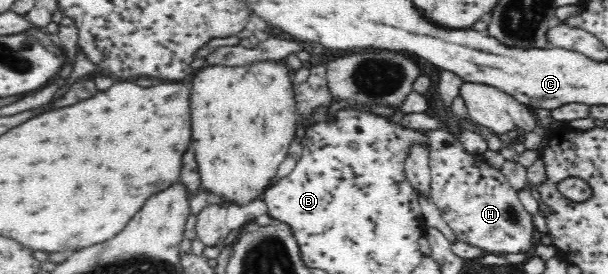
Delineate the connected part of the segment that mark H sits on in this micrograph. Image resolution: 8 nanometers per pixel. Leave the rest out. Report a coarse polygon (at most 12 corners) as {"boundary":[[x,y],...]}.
{"boundary":[[446,130],[431,196],[460,242],[527,254],[538,232],[507,177]]}

